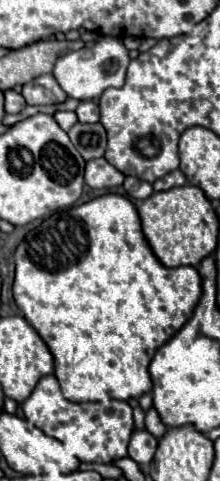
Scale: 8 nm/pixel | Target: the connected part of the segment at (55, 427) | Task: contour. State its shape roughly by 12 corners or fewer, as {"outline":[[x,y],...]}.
{"outline":[[53,374],[23,402],[27,422],[79,462],[127,456],[131,406],[69,402]]}

